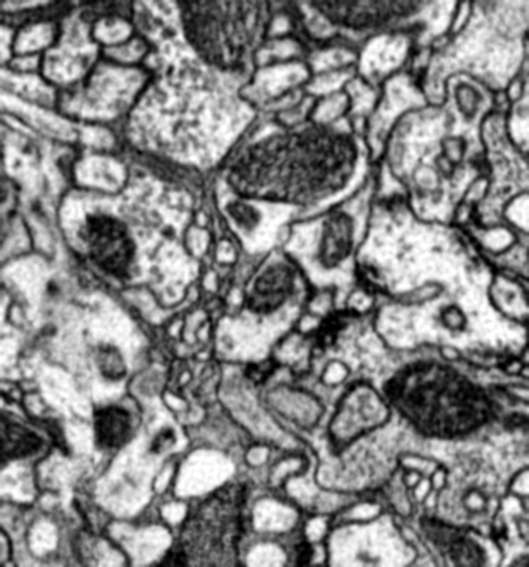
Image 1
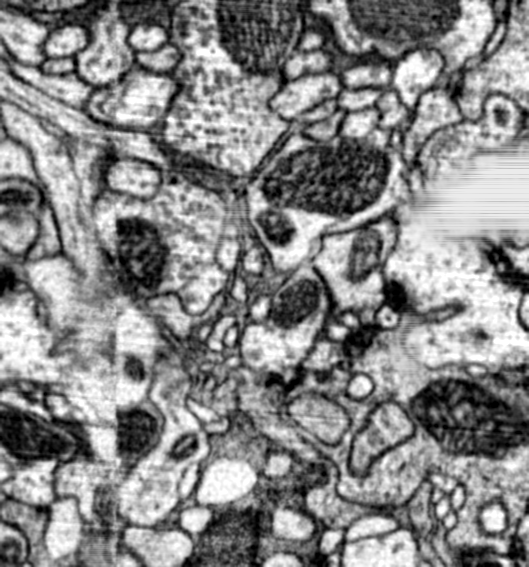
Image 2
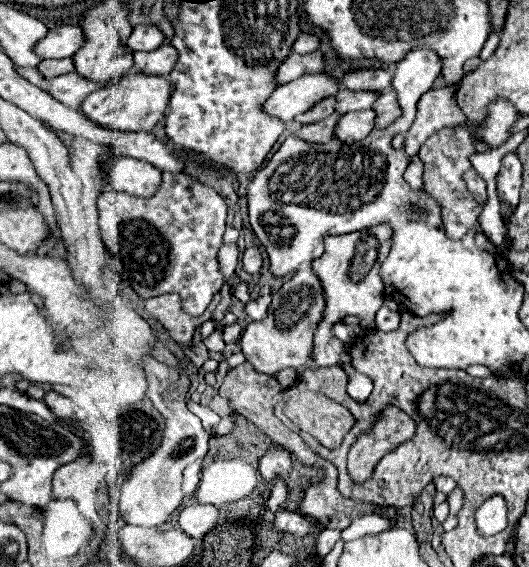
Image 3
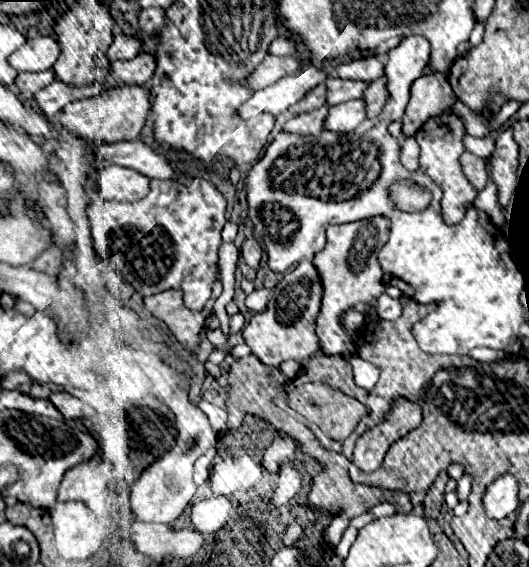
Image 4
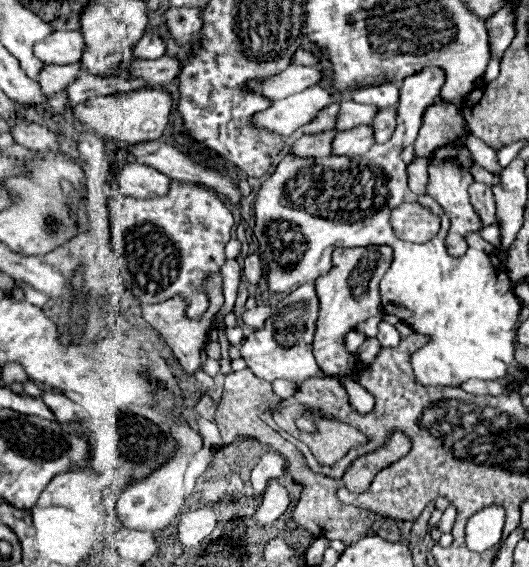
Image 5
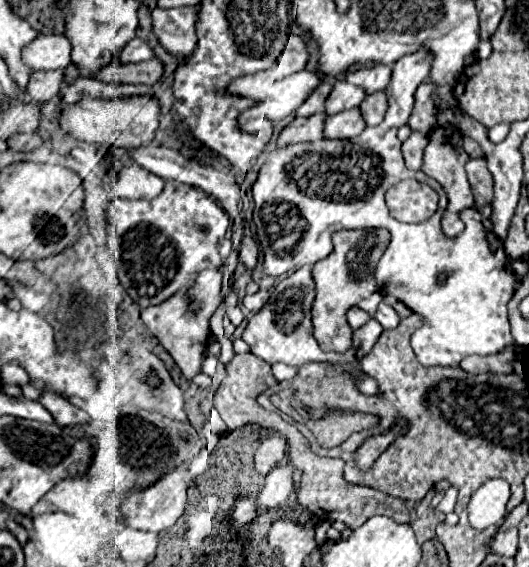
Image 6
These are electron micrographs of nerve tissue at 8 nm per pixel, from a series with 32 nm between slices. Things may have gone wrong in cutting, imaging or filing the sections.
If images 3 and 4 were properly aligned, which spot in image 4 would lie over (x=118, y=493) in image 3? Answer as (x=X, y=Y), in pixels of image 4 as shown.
(x=128, y=491)

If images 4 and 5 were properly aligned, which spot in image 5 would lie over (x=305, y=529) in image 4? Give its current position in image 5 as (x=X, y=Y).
(x=289, y=549)

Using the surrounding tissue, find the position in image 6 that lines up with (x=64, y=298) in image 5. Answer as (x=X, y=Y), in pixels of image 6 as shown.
(x=61, y=302)

